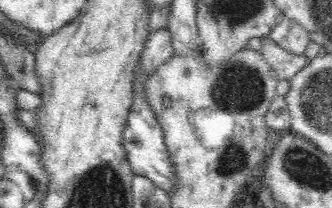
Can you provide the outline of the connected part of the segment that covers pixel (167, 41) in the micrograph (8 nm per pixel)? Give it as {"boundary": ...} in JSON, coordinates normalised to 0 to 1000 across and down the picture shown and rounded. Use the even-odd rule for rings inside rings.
{"boundary":[[[506,135],[461,139],[416,313],[419,351],[452,351],[476,308],[500,293],[521,255],[524,183]]]}

